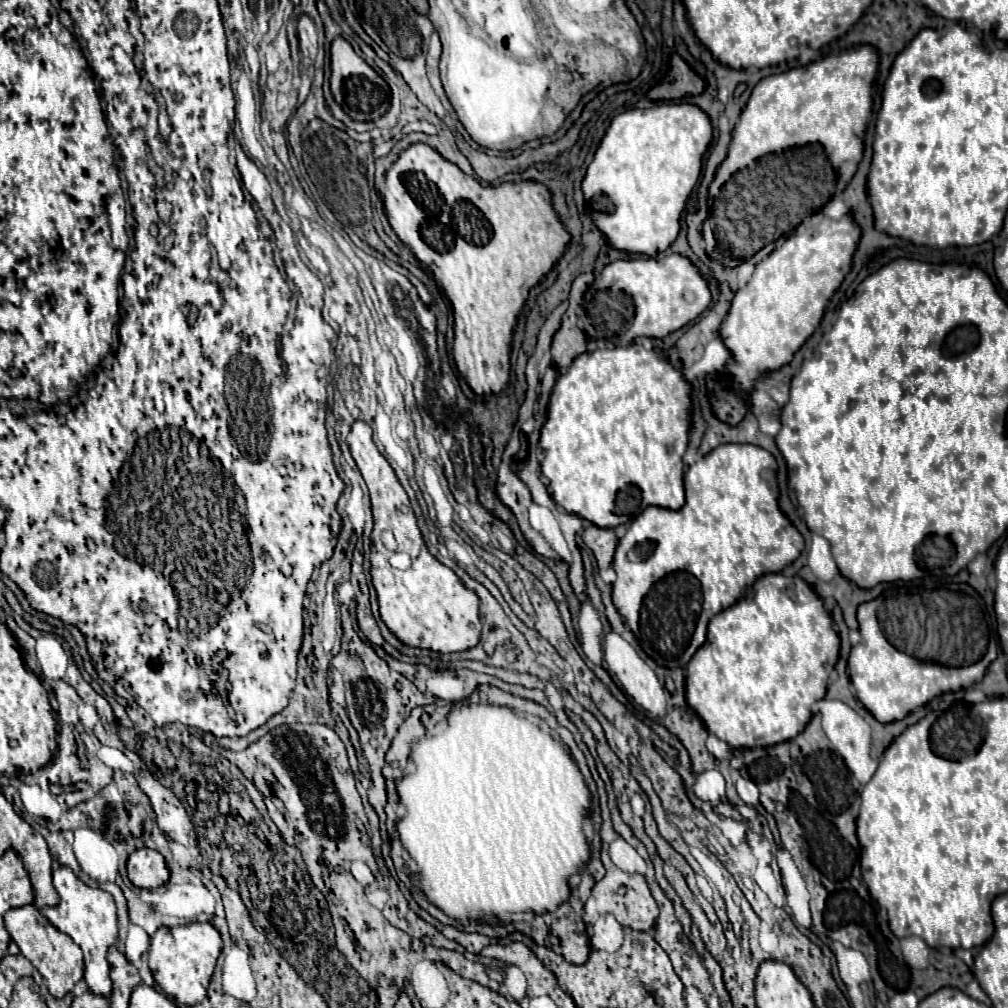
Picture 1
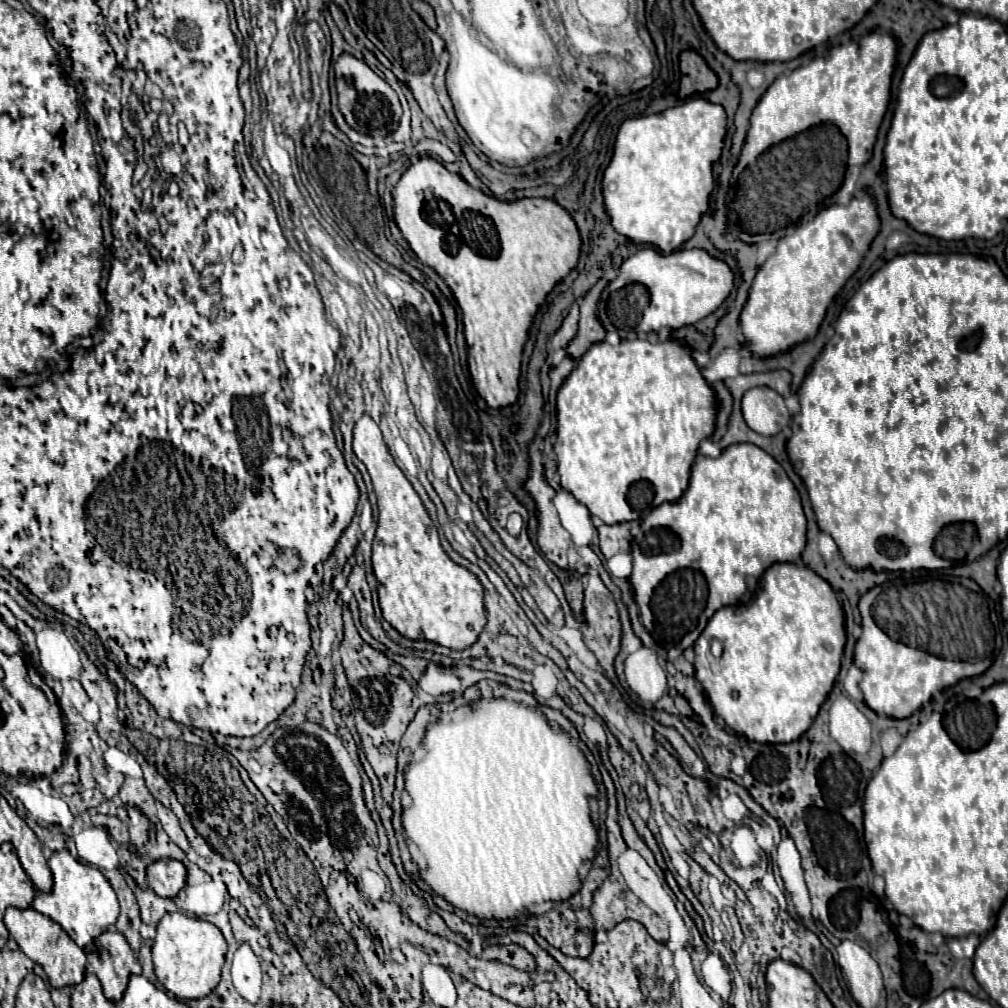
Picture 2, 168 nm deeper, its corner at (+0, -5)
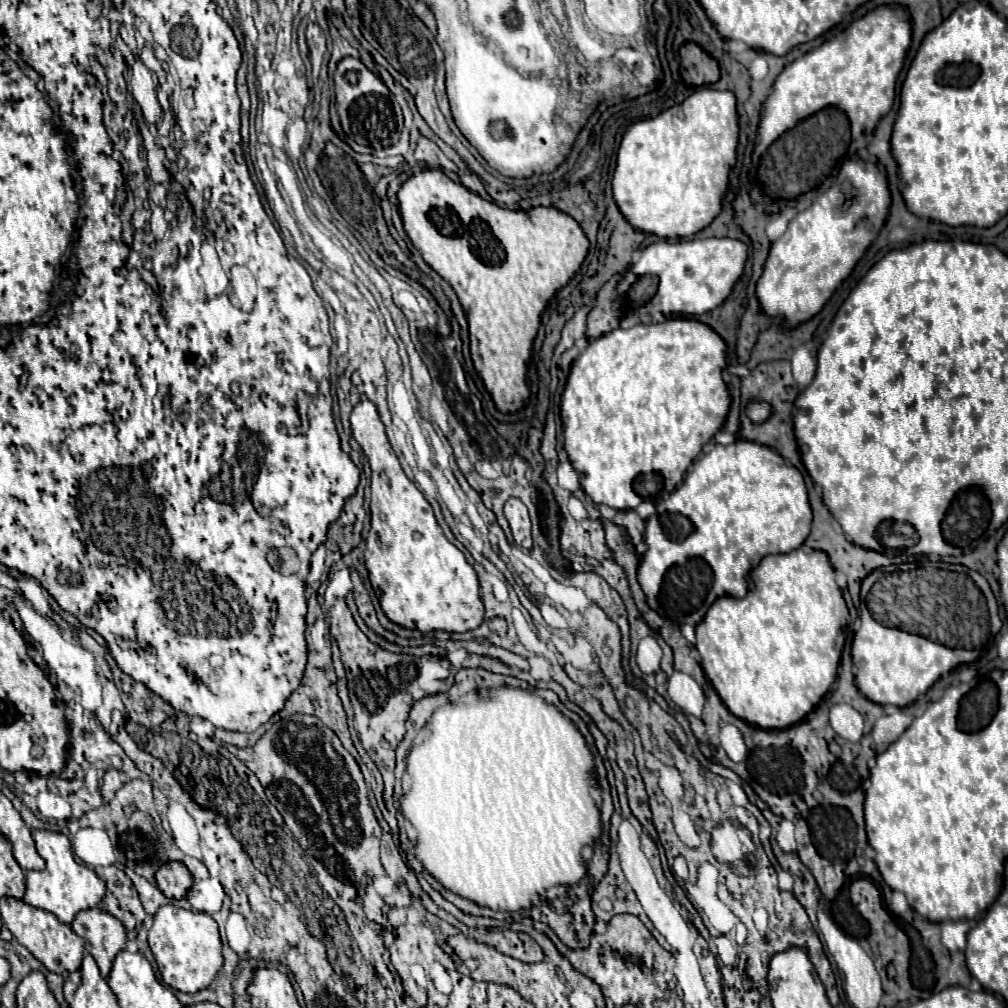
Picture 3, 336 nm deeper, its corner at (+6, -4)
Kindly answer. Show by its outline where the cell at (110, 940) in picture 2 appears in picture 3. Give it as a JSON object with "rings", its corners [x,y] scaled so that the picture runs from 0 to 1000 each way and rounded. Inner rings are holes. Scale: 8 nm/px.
{"rings":[[[87,901],[77,905],[69,919],[83,931],[83,938],[93,948],[99,966],[107,970],[113,948],[125,940],[125,925],[119,913],[99,901]]]}

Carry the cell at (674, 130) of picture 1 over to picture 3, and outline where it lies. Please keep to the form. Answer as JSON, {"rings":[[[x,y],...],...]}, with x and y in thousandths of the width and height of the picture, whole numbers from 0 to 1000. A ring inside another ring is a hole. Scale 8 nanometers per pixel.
{"rings":[[[692,87],[677,103],[659,109],[651,117],[627,123],[615,141],[613,165],[607,179],[615,210],[631,228],[655,236],[681,236],[692,232],[716,210],[716,198],[722,190],[722,173],[730,163],[732,133],[734,125],[728,91],[706,87]]]}

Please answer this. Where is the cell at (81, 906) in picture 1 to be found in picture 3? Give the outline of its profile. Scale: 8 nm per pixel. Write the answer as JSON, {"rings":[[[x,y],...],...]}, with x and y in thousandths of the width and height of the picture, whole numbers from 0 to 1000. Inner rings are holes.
{"rings":[[[32,823],[32,829],[36,835],[38,847],[46,855],[46,861],[26,865],[26,887],[22,893],[30,899],[52,905],[63,917],[69,917],[79,903],[95,901],[99,891],[103,889],[103,875],[95,869],[93,863],[73,853],[69,833],[63,827],[52,825],[52,823]]]}

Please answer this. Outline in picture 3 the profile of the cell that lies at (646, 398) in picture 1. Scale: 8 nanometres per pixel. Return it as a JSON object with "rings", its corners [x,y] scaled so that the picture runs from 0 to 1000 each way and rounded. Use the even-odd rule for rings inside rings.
{"rings":[[[661,315],[659,319],[653,321],[633,321],[629,325],[611,325],[591,337],[585,339],[585,343],[573,353],[573,357],[567,361],[560,391],[558,391],[558,403],[556,403],[556,413],[558,419],[562,421],[560,425],[560,446],[563,448],[563,454],[567,462],[575,468],[577,472],[577,486],[581,492],[591,500],[601,500],[611,506],[627,506],[633,504],[639,496],[651,496],[659,488],[667,488],[675,478],[681,468],[681,464],[687,460],[687,456],[692,452],[696,446],[696,438],[702,440],[706,433],[718,423],[718,417],[724,407],[724,391],[722,383],[716,377],[716,367],[722,363],[722,351],[720,351],[720,339],[702,323],[687,315]]]}

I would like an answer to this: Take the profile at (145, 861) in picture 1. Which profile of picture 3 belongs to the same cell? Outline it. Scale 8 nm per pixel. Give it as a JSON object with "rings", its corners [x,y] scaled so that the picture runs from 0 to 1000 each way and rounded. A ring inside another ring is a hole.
{"rings":[[[167,855],[163,857],[157,865],[155,865],[155,873],[157,873],[157,881],[173,893],[179,893],[185,889],[185,885],[190,879],[190,867],[187,865],[187,861],[181,855]]]}

